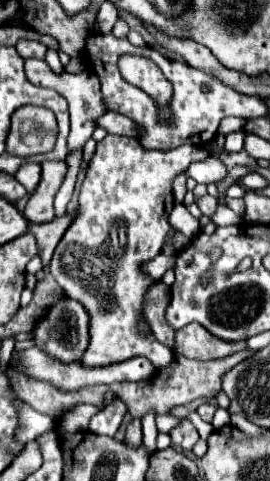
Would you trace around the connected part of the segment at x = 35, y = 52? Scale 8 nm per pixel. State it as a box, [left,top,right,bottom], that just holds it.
[16,40,48,60]

